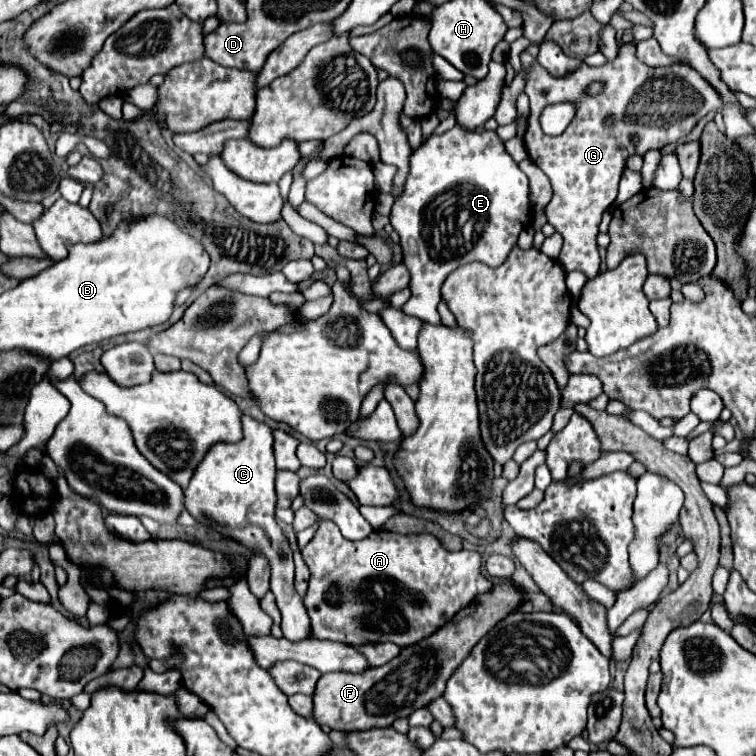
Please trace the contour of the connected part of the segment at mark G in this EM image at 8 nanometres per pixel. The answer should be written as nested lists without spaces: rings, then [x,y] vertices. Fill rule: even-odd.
[[[631,43],[621,45],[621,57],[617,57],[617,61],[609,61],[603,67],[581,63],[573,73],[563,77],[553,77],[545,67],[535,63],[527,75],[525,93],[531,99],[531,113],[523,143],[531,161],[553,185],[553,199],[545,207],[545,217],[555,231],[563,235],[563,249],[557,261],[565,271],[581,271],[587,279],[599,275],[601,257],[595,237],[603,211],[617,197],[617,185],[627,155],[643,155],[649,149],[661,149],[667,143],[675,143],[687,135],[701,117],[723,107],[717,89],[695,69],[689,65],[671,65],[665,69],[647,67],[635,57],[635,47]],[[649,77],[651,93],[643,99],[641,87]],[[591,81],[603,81],[605,91],[597,97],[587,97],[583,91]],[[561,101],[577,103],[577,115],[559,137],[549,137],[539,127],[539,115],[547,105]],[[607,115],[615,117],[613,127],[603,125]]]

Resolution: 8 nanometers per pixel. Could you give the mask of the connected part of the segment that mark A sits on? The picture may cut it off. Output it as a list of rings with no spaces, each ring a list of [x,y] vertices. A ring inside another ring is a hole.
[[[319,521],[315,537],[303,547],[301,555],[311,571],[309,589],[303,603],[311,619],[313,635],[317,639],[331,639],[357,647],[383,641],[391,641],[401,647],[415,645],[441,629],[457,611],[469,607],[477,595],[493,589],[493,581],[483,575],[481,555],[477,551],[447,551],[431,533],[399,535],[381,529],[377,533],[373,531],[361,541],[349,541],[341,535],[333,521]]]

